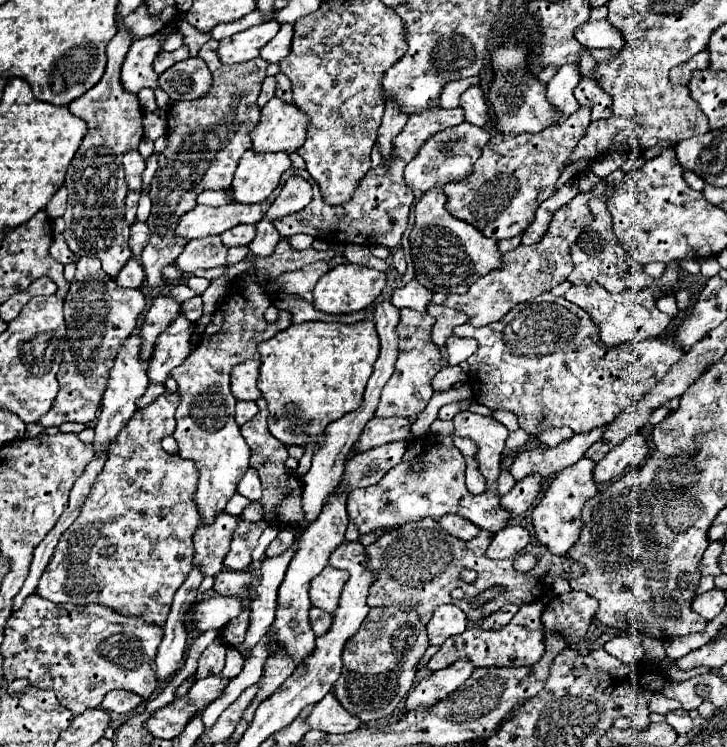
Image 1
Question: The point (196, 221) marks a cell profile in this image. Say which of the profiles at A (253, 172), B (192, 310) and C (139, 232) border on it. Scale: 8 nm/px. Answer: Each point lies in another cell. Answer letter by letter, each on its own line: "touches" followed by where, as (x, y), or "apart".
A: touches (249, 204)
B: apart
C: apart

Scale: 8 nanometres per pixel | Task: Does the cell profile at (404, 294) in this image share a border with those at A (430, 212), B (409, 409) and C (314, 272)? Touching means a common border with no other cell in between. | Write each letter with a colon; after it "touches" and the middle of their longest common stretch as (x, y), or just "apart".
A: touches (423, 285)
B: touches (413, 309)
C: apart

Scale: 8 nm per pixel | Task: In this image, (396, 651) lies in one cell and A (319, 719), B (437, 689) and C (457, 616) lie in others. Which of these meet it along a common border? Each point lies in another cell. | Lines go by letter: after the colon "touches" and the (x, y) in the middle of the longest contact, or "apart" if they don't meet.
A: touches (345, 708)
B: touches (409, 692)
C: touches (427, 635)

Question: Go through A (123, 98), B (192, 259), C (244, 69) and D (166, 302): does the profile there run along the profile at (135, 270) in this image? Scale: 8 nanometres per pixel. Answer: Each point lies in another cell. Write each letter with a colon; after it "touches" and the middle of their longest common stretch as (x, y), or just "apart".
A: touches (123, 266)
B: apart
C: touches (144, 272)
D: apart

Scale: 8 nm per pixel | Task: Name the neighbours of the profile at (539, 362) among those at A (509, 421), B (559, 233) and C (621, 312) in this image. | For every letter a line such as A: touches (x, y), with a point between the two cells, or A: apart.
A: touches (512, 412)
B: touches (524, 301)
C: touches (598, 331)

